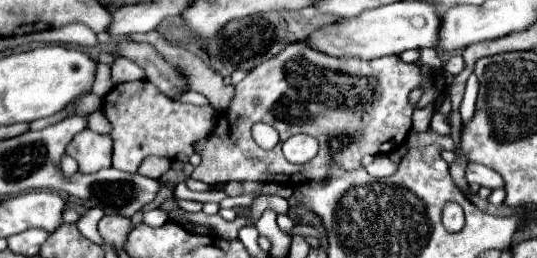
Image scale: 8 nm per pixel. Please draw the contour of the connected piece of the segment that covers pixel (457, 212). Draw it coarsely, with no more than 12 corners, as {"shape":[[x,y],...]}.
{"shape":[[447,202],[442,223],[450,233],[459,232],[465,223],[463,209]]}

